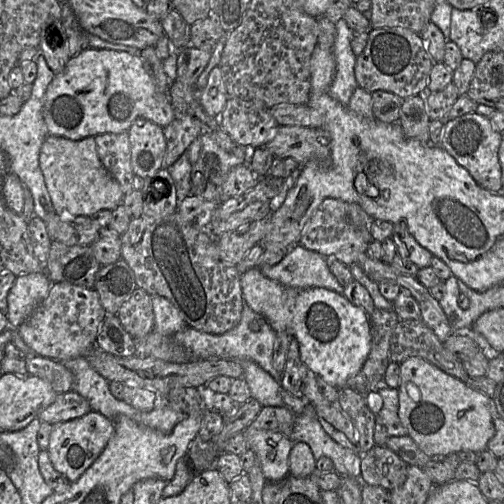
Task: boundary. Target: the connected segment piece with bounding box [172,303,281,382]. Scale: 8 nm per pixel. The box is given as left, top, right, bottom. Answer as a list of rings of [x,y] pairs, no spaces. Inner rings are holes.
[[[245,303],[243,305],[240,322],[224,334],[211,334],[187,326],[185,329],[172,335],[172,337],[178,344],[184,346],[188,351],[190,351],[195,359],[252,360],[280,382],[281,374],[274,369],[272,364],[276,332],[260,314],[254,312]],[[252,321],[258,321],[260,323],[261,328],[258,332],[253,332],[250,329],[250,323]]]

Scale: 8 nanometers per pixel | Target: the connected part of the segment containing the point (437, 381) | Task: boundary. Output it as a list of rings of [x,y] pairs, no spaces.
[[[411,357],[399,364],[400,377],[398,397],[398,415],[408,435],[414,440],[419,449],[432,459],[440,459],[451,453],[473,451],[479,453],[487,449],[489,440],[495,434],[493,424],[493,398],[468,387],[458,378],[447,374],[432,363],[420,357]]]

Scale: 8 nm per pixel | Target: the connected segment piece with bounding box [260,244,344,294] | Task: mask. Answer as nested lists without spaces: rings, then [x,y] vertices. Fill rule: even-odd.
[[[299,244],[287,250],[279,263],[262,266],[260,271],[285,287],[320,287],[343,294],[344,287],[330,271],[326,257]]]

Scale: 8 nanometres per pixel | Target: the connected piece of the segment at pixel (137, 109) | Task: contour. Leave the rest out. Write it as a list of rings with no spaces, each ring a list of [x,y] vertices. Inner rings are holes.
[[[89,48],[70,58],[64,70],[55,74],[46,90],[43,117],[48,135],[81,140],[104,133],[127,132],[137,120],[149,120],[164,128],[173,121],[175,113],[168,93],[158,90],[153,79],[144,70],[140,56]]]

